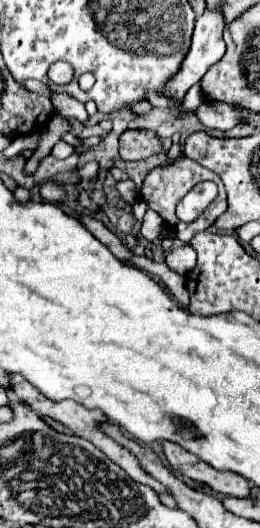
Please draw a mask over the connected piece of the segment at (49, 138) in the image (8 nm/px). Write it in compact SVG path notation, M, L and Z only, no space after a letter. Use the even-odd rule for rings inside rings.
M53 115L53 119L47 121L47 125L45 125L45 129L43 129L43 133L41 133L41 145L39 145L39 149L27 159L27 165L25 165L25 173L27 173L27 175L33 175L33 173L35 173L35 169L39 167L39 161L51 153L53 145L55 145L55 143L61 139L61 135L65 135L65 133L69 133L67 121L65 121L63 117L59 117L59 115Z

